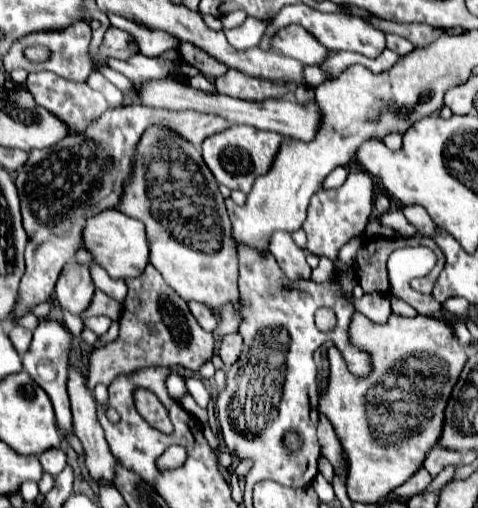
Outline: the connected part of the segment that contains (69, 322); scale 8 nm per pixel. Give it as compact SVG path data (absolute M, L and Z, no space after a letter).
M64 312L64 324L66 324L68 332L70 332L74 338L82 338L82 330L84 330L82 318L78 318L78 316L72 316L72 314Z

